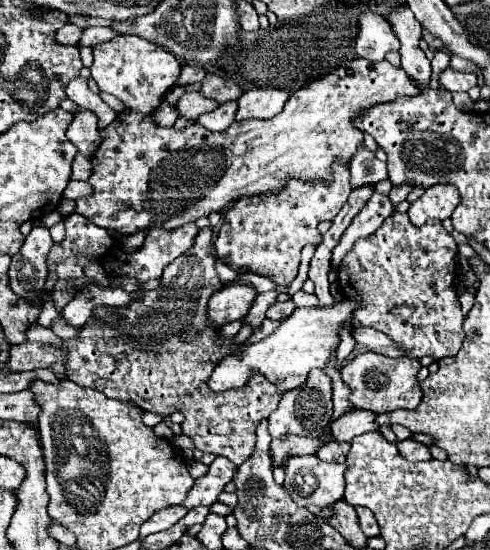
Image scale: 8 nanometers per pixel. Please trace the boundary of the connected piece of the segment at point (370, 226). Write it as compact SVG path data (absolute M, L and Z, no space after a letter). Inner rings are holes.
M375 192L365 204L365 208L353 218L353 222L343 232L339 244L333 250L331 268L337 268L343 256L353 248L353 244L361 238L367 238L371 232L375 232L391 212L393 212L393 206L389 202L389 196L381 196Z

